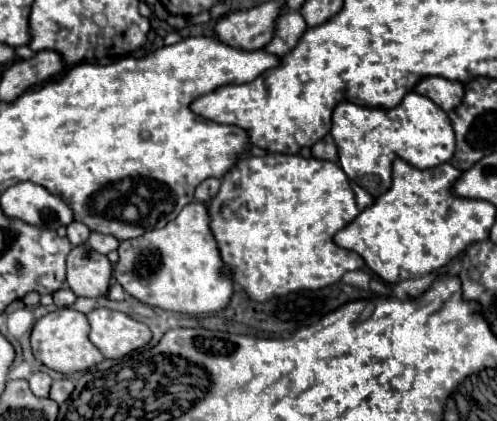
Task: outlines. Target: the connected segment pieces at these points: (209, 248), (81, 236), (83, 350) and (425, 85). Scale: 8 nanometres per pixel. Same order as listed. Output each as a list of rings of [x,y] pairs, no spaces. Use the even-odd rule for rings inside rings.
[[[189,203],[165,227],[123,241],[113,277],[135,299],[165,311],[189,315],[223,311],[233,295],[233,279],[231,269],[225,267],[219,255],[209,223],[207,207],[203,203]]]
[[[73,221],[73,223],[67,225],[67,237],[69,237],[71,245],[83,245],[83,243],[87,243],[89,233],[91,231],[83,223],[79,223],[79,221]]]
[[[71,307],[47,313],[43,319],[39,319],[35,323],[35,327],[31,331],[31,349],[33,349],[33,355],[37,361],[41,361],[45,367],[55,369],[65,375],[71,375],[77,371],[87,371],[105,359],[101,355],[101,351],[89,341],[89,321],[87,321],[85,313],[79,313]]]
[[[443,77],[421,79],[415,87],[415,93],[429,97],[443,111],[451,111],[451,107],[457,107],[463,101],[463,85],[457,81],[443,79]]]

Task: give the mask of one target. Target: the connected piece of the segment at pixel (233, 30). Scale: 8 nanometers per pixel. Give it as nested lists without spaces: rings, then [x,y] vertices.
[[[267,1],[249,11],[237,11],[217,21],[215,33],[223,43],[239,49],[255,51],[267,45],[267,39],[275,35],[275,19],[285,11],[281,1]]]

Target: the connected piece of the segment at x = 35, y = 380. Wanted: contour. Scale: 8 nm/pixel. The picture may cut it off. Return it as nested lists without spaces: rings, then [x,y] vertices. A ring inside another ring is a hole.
[[[35,371],[35,373],[29,377],[31,391],[33,391],[37,397],[49,397],[51,383],[53,383],[53,379],[51,379],[47,373],[43,373],[43,371]]]

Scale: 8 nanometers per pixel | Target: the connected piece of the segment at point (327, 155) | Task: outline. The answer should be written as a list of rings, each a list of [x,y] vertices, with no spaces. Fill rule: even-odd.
[[[325,135],[319,143],[313,145],[313,157],[317,159],[327,159],[327,161],[337,161],[337,147],[335,141],[331,139],[331,135]]]

